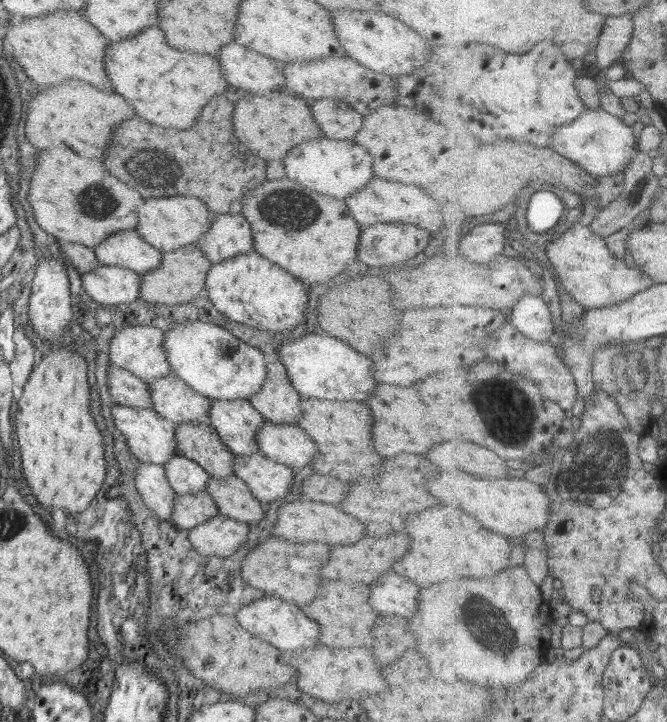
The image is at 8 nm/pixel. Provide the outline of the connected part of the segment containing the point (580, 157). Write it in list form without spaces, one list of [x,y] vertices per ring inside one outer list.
[[[602,108],[592,109],[582,115],[576,122],[563,124],[555,132],[555,144],[552,148],[575,160],[592,174],[614,176],[623,173],[642,152],[640,150],[640,136],[636,136],[634,126],[624,122],[622,117],[616,116]]]

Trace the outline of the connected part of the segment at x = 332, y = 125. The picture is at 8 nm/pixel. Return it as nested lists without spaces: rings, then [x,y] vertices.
[[[318,97],[311,109],[318,126],[330,139],[353,141],[362,129],[364,116],[345,100]]]

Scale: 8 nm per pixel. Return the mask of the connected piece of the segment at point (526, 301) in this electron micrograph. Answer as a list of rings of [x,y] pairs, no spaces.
[[[525,294],[510,314],[511,322],[535,340],[553,342],[556,339],[558,327],[554,322],[554,314],[542,295]]]

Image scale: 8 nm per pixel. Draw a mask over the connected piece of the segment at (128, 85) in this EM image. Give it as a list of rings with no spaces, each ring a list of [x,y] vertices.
[[[149,26],[124,40],[111,41],[114,44],[110,44],[110,48],[106,52],[105,69],[110,76],[110,80],[112,80],[112,84],[114,84],[114,88],[118,90],[118,94],[122,94],[134,106],[138,116],[150,118],[148,122],[160,124],[164,128],[182,130],[182,128],[194,126],[194,120],[200,116],[203,108],[217,94],[234,97],[236,92],[225,79],[221,64],[216,57],[208,54],[198,54],[195,51],[178,50],[171,47],[167,41],[165,32],[159,26]]]

